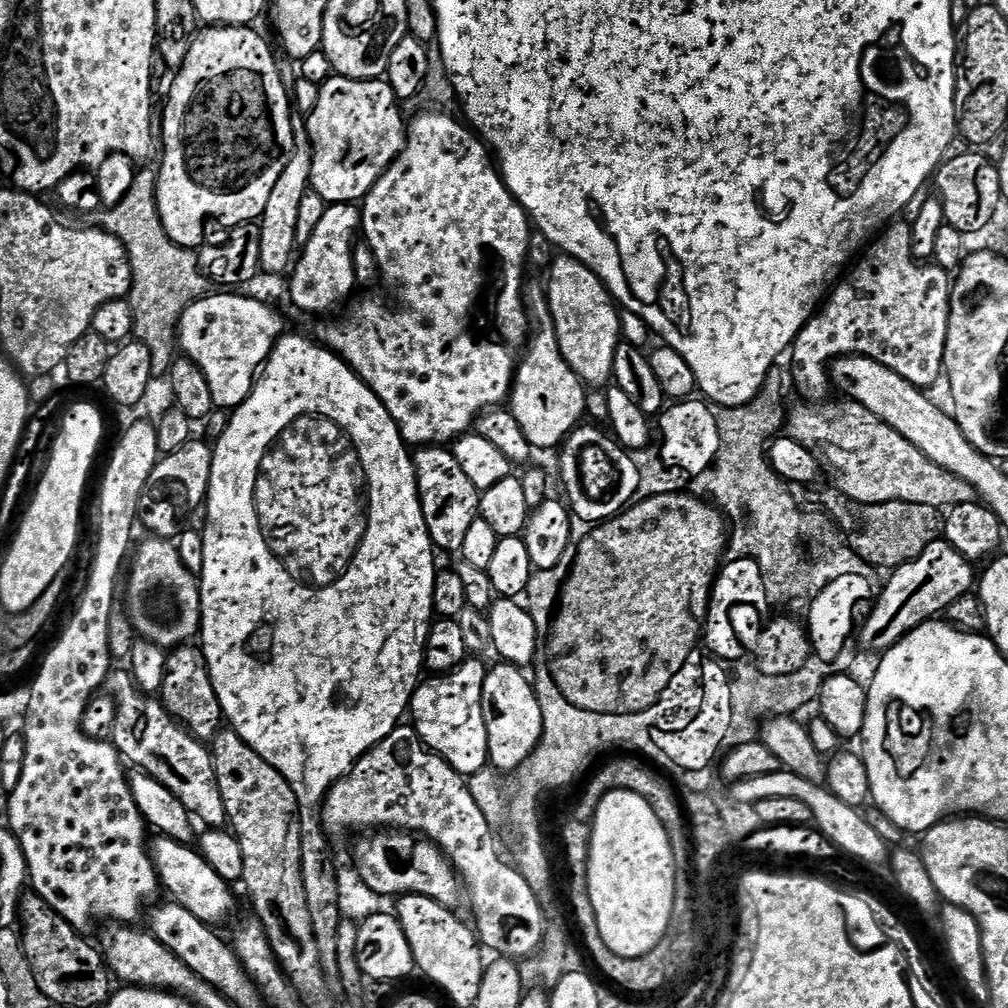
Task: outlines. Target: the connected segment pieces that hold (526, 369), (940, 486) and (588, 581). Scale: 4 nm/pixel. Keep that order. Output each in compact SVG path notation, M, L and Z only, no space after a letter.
M529 283L524 290L524 299L535 323L536 320L540 323L540 329L537 332L535 329L516 369L516 378L512 381L510 393L510 410L514 418L518 418L518 426L522 426L522 434L526 434L533 449L559 449L564 441L577 431L579 420L585 419L586 386L578 378L578 374L570 370L566 358L562 358L545 285Z
M840 398L833 408L799 402L787 409L786 432L794 442L806 446L821 465L832 471L834 485L845 496L862 504L888 502L918 503L947 510L973 503L976 490L970 482L950 474L938 466L914 442L906 442L894 426L886 426L878 414L870 414L866 406Z
M673 491L670 494L662 494L657 499L648 499L648 504L640 504L640 508L636 508L636 512L628 512L624 520L609 518L605 528L600 526L600 532L596 532L595 538L583 538L579 541L581 550L576 572L565 595L564 613L561 613L552 644L553 665L556 667L557 680L560 681L560 687L564 688L564 692L568 694L574 706L598 714L638 714L640 710L647 709L652 701L662 698L663 690L669 685L669 681L674 679L674 674L678 674L678 670L682 670L682 666L686 666L686 658L690 658L690 654L697 651L701 643L702 622L708 618L712 588L715 586L717 573L725 559L729 537L730 528L724 513L719 512L705 499L699 500Z

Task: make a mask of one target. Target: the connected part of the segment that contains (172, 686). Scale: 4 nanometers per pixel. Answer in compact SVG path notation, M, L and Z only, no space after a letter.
M189 642L168 652L166 678L162 678L158 696L164 709L175 718L176 723L188 729L197 740L211 742L222 731L225 723L224 711L218 702L214 682L210 678L203 647Z

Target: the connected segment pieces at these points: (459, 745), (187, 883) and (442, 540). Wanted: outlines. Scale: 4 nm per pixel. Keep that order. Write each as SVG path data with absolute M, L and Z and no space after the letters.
M465 659L453 672L436 674L432 681L421 683L412 695L410 716L413 716L414 727L420 736L422 743L431 752L437 752L458 775L465 778L478 774L484 768L489 767L488 739L486 738L486 718L482 714L482 686L484 685L484 673L486 664L480 660Z
M156 838L151 841L150 851L152 863L156 865L156 875L159 876L163 891L168 891L175 903L186 906L194 918L213 926L227 918L235 906L229 881L214 874L214 866L207 864L195 847L179 844L176 840Z
M420 446L415 449L412 465L416 467L416 485L420 491L422 514L426 518L426 530L432 539L433 549L441 553L459 554L462 541L470 530L470 522L478 519L480 511L480 494L474 482L458 466L458 458L454 458L451 447Z

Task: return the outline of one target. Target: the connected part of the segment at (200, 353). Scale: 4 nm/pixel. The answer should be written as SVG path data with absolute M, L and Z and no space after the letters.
M220 290L220 292L215 296L215 294L209 294L201 298L198 302L194 302L184 313L180 319L180 330L178 335L178 348L181 353L187 359L193 360L195 364L199 366L202 370L202 374L206 374L206 382L210 382L210 398L212 399L213 405L217 409L225 410L235 410L242 402L246 402L246 398L252 393L252 386L256 382L258 373L263 369L264 363L268 361L268 355L272 353L272 348L276 345L277 340L281 336L285 335L286 328L284 328L284 320L271 308L268 304L263 304L260 300L255 300L252 296L236 296L235 291L232 290Z

